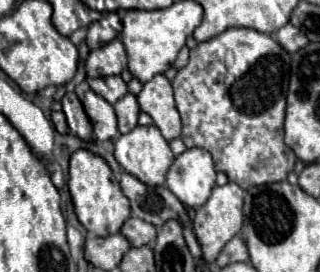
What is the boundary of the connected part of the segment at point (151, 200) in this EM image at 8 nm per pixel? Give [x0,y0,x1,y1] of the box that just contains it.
[120,173,190,227]

